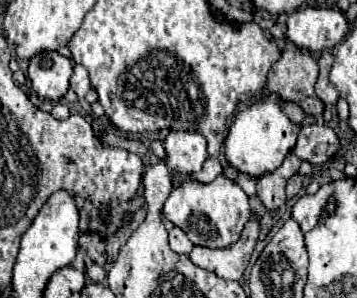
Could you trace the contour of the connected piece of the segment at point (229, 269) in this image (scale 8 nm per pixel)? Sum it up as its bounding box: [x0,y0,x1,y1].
[188,213,260,279]

